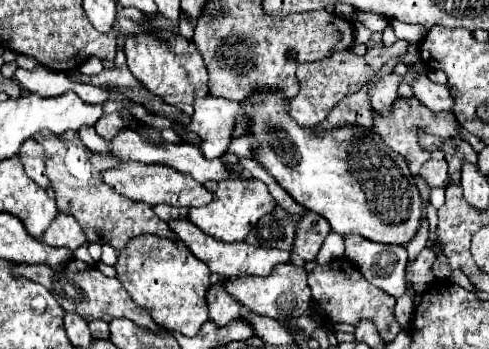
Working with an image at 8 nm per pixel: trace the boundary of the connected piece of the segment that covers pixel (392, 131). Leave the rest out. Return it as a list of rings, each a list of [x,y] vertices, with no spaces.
[[[397,98],[395,104],[391,106],[391,112],[387,116],[379,114],[377,110],[373,110],[373,128],[371,128],[375,134],[379,134],[383,138],[383,142],[397,154],[401,154],[407,164],[409,164],[409,170],[411,174],[415,176],[421,168],[421,164],[425,160],[429,160],[431,152],[421,148],[419,144],[419,138],[417,138],[417,130],[423,130],[427,134],[433,134],[433,136],[441,136],[441,138],[461,138],[461,126],[455,118],[453,112],[431,112],[429,108],[423,108],[423,104],[419,104],[419,100],[415,98]]]

